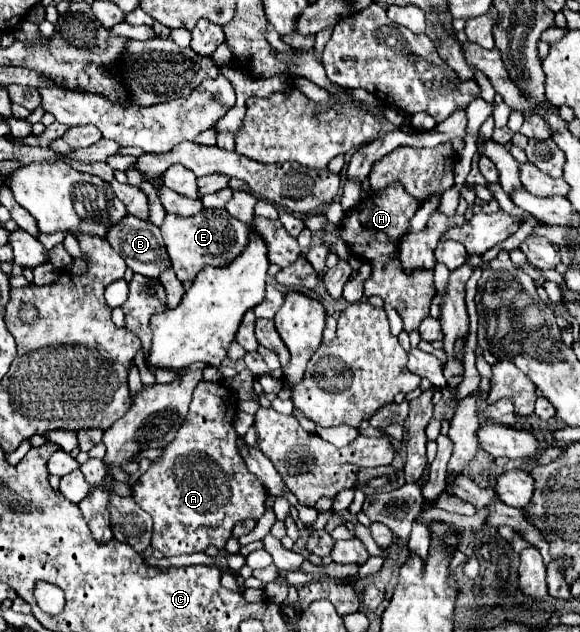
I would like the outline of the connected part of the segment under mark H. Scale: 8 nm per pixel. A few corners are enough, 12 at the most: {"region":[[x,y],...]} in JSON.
{"region":[[402,186],[348,210],[338,238],[372,276],[404,332],[430,316],[434,272],[406,274],[398,246],[422,208]]}

